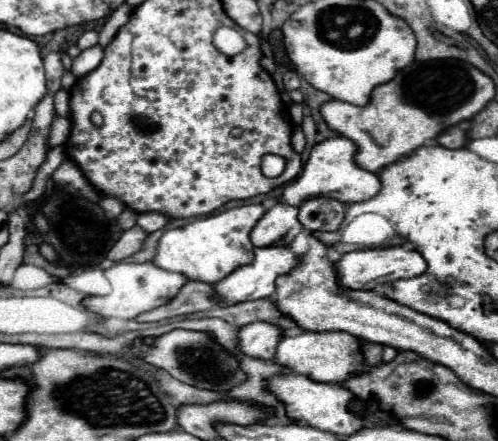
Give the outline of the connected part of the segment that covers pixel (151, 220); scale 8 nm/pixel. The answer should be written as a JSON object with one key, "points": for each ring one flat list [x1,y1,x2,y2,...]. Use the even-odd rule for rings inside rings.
{"points":[[147,212,147,214,139,214,137,218,137,226,143,228,145,232,155,232,159,228,163,228,169,220,161,214,155,214,155,212]]}

